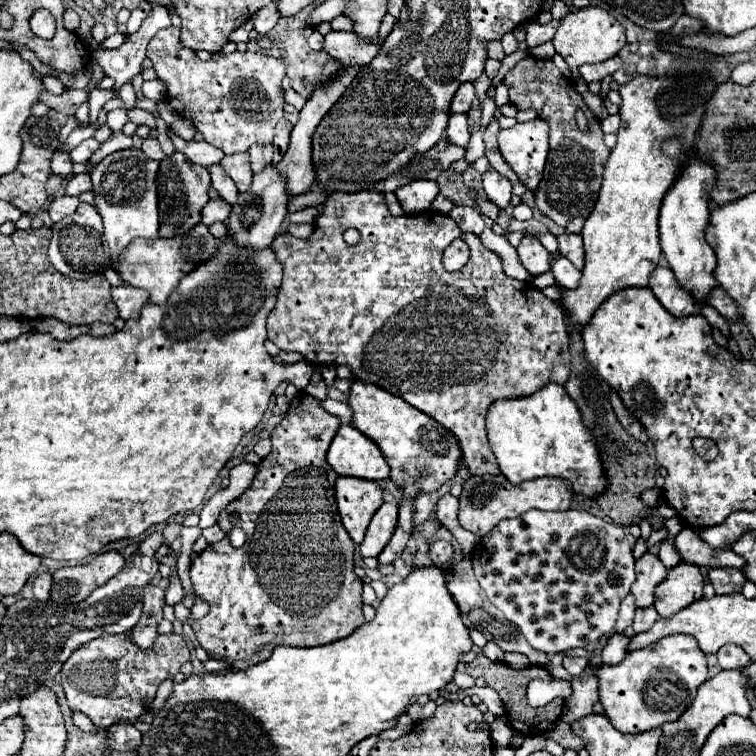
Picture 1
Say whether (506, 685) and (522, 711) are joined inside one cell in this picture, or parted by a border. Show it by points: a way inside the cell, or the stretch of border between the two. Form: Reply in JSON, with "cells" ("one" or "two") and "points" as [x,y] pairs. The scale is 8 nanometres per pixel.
{"cells":"one","points":[[514,697]]}

